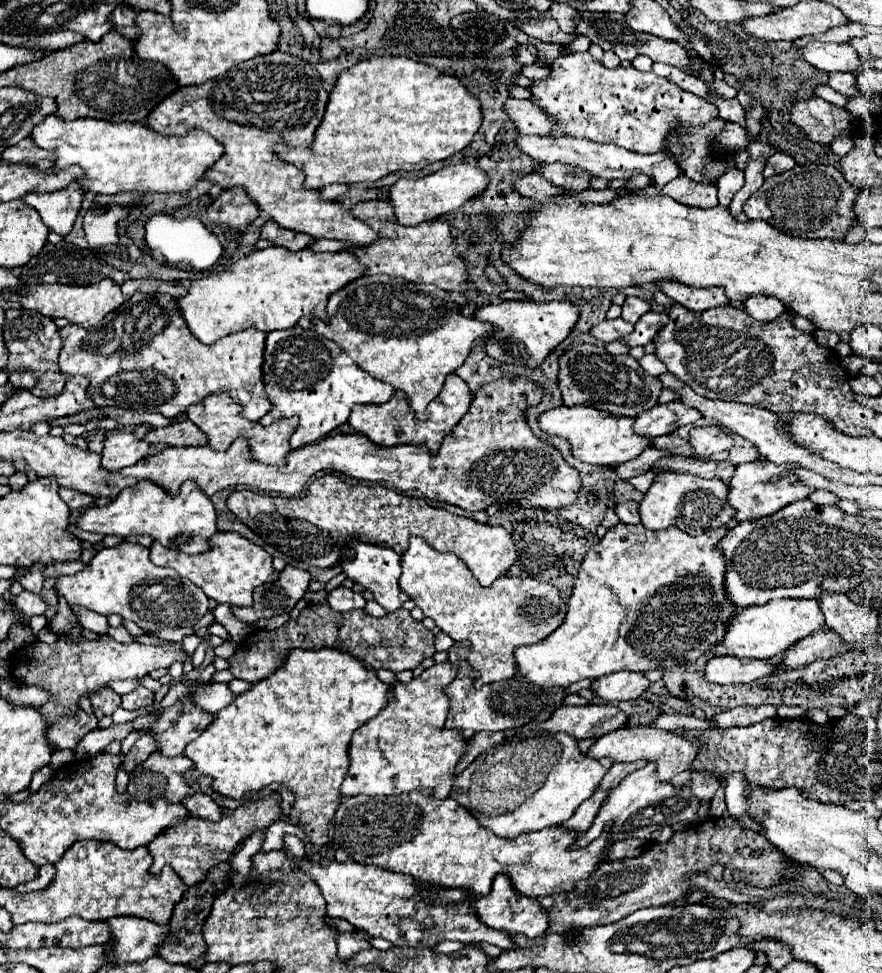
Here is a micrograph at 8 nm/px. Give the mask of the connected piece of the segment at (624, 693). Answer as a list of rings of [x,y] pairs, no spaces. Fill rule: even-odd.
[[[612,672],[600,680],[594,680],[590,690],[596,698],[604,702],[620,702],[620,700],[636,700],[644,690],[648,690],[650,682],[640,672]]]

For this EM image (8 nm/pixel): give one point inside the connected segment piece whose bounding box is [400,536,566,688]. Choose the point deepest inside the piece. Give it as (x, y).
(513, 611)

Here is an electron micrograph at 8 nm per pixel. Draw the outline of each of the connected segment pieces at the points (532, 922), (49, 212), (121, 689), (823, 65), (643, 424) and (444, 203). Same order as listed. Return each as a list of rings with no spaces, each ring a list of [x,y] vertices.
[[[498,874],[494,878],[491,892],[486,898],[478,898],[474,902],[474,910],[476,910],[476,916],[484,924],[488,924],[488,926],[492,926],[496,930],[502,930],[502,932],[520,932],[526,938],[542,936],[544,930],[548,928],[548,916],[546,916],[546,912],[538,908],[536,900],[526,898],[526,896],[518,896],[514,892],[508,876],[504,876],[504,874]]]
[[[76,182],[68,184],[56,192],[28,192],[20,200],[36,208],[42,216],[42,222],[56,234],[66,236],[76,220],[84,192],[76,188]]]
[[[113,680],[109,682],[109,687],[119,695],[127,694],[138,687],[137,680]]]
[[[812,40],[800,48],[802,58],[822,72],[854,72],[864,64],[864,58],[848,44]]]
[[[670,402],[664,406],[654,406],[650,410],[640,412],[634,418],[634,432],[648,440],[654,440],[664,434],[672,434],[680,426],[694,424],[700,414],[694,408],[684,408],[680,402]]]
[[[454,164],[446,166],[434,174],[422,176],[422,178],[400,178],[396,184],[390,186],[388,202],[394,208],[396,222],[402,226],[416,226],[422,222],[430,222],[438,218],[440,214],[452,212],[460,208],[466,200],[480,194],[486,186],[486,176],[482,170],[470,166],[470,164]]]

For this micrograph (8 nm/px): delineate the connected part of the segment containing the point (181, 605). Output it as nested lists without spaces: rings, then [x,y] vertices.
[[[118,544],[98,550],[88,566],[74,576],[60,576],[54,586],[70,606],[82,606],[102,616],[120,614],[144,630],[194,626],[208,612],[208,596],[192,580],[182,578],[172,568],[152,564],[150,550],[140,544]]]

